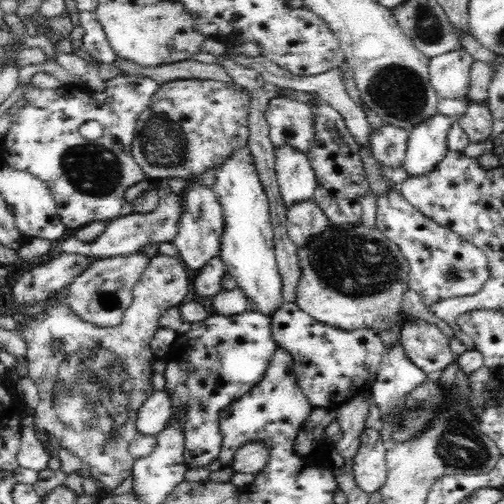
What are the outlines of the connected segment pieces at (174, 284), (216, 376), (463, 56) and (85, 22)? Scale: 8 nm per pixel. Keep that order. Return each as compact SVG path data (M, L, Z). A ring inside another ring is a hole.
M156 255L146 260L141 270L140 280L132 288L132 304L123 315L122 321L114 327L96 327L84 322L71 312L63 300L52 295L44 312L36 319L26 319L19 328L26 340L28 374L34 381L39 394L39 404L35 410L35 427L54 436L62 448L66 448L82 459L82 474L102 483L104 488L113 490L132 471L135 459L130 454L129 443L139 434L136 429L138 410L155 391L152 375L155 373L154 362L158 359L150 342L159 330L163 311L171 306L180 305L190 292L190 278L180 258ZM54 340L62 343L60 348L52 347Z
M250 310L234 316L213 314L191 326L192 330L179 334L163 356L167 362L164 389L172 399L172 408L183 408L186 463L190 468L204 468L220 456L221 412L262 380L277 342L272 334L272 319Z
M464 48L444 52L429 59L429 79L439 98L465 98L470 84L470 68L475 60Z
M96 11L79 12L79 23L84 28L84 36L81 40L84 53L100 63L113 64L118 56L106 36L102 23L98 21Z

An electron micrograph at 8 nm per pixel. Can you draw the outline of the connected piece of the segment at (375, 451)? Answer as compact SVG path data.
M365 428L362 431L360 446L352 460L352 470L356 485L368 494L378 491L386 482L387 449L378 429Z

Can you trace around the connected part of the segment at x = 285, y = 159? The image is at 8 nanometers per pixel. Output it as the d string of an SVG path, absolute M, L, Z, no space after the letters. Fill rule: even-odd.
M278 146L274 149L274 156L277 184L284 207L290 209L293 204L313 200L318 184L308 156L289 146Z

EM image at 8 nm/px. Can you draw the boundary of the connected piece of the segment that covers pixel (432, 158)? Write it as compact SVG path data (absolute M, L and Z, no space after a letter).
M432 114L430 118L409 129L409 139L403 167L408 176L424 176L432 172L448 152L447 130L452 120L445 114Z

